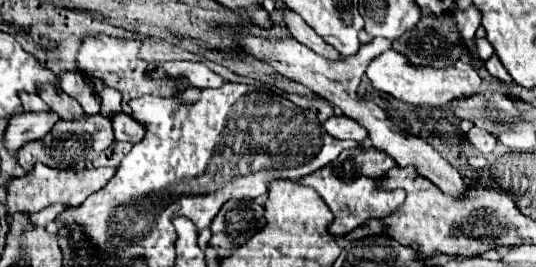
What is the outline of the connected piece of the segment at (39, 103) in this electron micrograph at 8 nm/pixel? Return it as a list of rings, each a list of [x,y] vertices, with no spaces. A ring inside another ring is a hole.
[[[22,93],[20,97],[24,111],[46,111],[48,105],[36,93]]]

